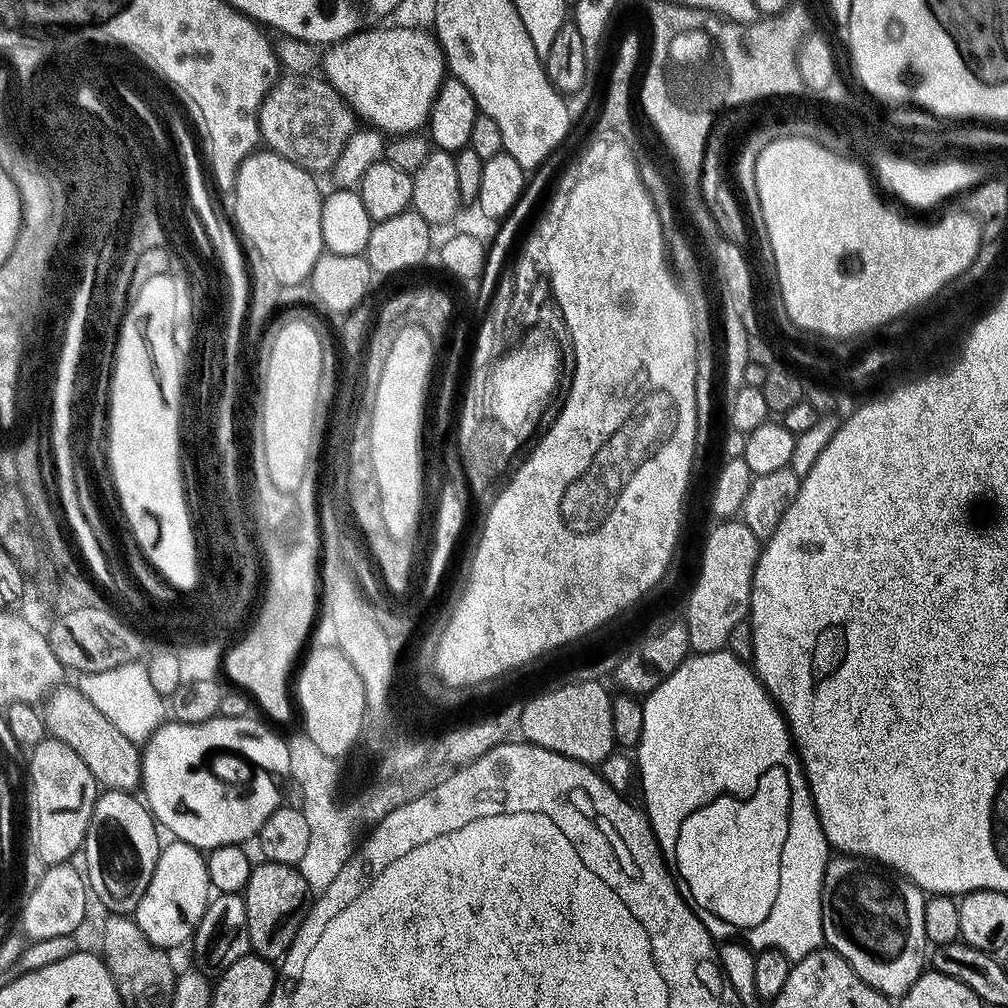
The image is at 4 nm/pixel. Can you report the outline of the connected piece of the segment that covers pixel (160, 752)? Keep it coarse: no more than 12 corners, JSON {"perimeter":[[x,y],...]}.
{"perimeter":[[251,715],[165,722],[140,753],[146,807],[201,850],[243,845],[282,792],[232,792],[200,768],[240,748],[290,772],[288,740]]}

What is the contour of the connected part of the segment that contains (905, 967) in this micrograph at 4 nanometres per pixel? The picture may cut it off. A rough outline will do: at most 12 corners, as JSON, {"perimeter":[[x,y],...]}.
{"perimeter":[[833,855],[824,944],[884,996],[926,968],[924,889]]}

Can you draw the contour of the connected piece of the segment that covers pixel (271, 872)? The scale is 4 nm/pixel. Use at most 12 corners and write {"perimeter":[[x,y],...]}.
{"perimeter":[[253,865],[249,949],[283,959],[311,908],[295,865]]}

